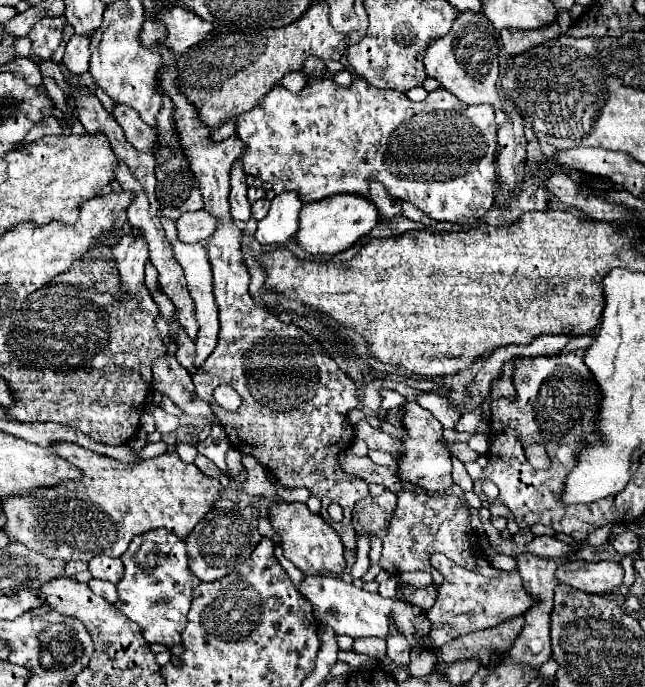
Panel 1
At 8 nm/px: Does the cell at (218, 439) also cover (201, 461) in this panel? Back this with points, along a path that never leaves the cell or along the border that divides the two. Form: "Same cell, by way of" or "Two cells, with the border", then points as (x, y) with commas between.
Two cells, with the border (199, 453), (206, 456), (206, 458), (212, 460), (212, 462), (214, 462), (214, 464), (216, 464), (216, 466), (220, 468), (223, 474), (223, 478)

